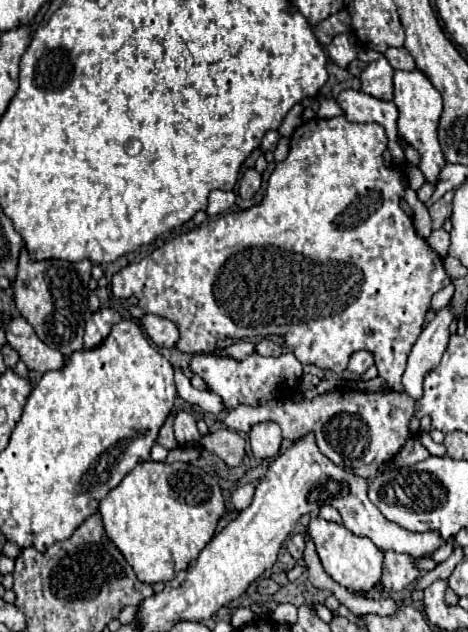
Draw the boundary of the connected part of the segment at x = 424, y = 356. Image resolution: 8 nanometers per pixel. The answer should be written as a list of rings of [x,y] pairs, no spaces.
[[[444,307],[436,313],[434,321],[424,327],[418,341],[412,347],[412,353],[408,355],[408,365],[402,375],[402,387],[404,393],[408,393],[414,401],[422,397],[422,383],[424,377],[440,363],[446,345],[448,345],[448,327],[452,323],[452,311],[450,307]]]

